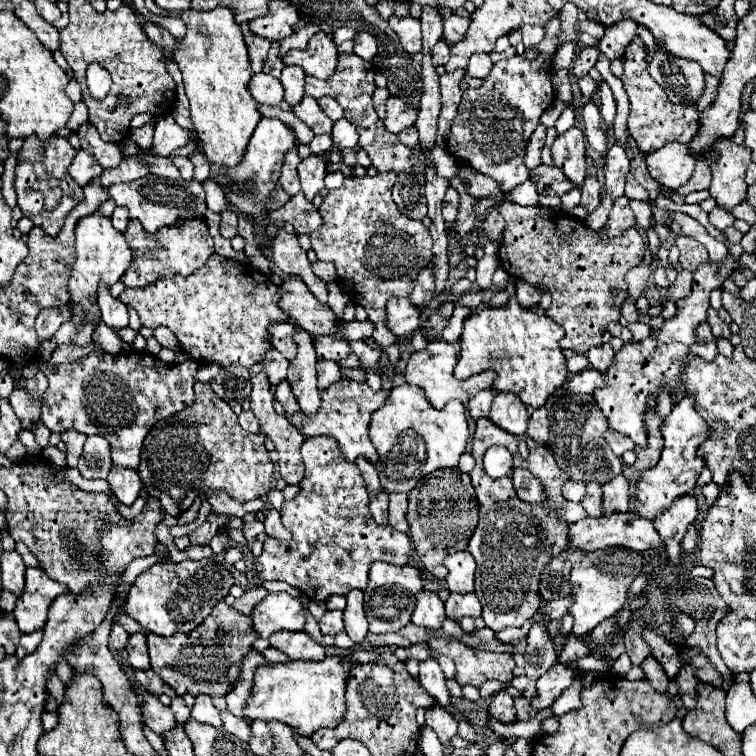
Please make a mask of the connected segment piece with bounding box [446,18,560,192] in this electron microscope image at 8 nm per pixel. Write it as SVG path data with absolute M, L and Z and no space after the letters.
M554 18L546 24L546 36L538 44L540 58L524 60L514 56L494 64L492 72L484 78L480 88L468 88L462 94L458 116L452 122L450 138L446 150L474 170L494 178L502 192L516 188L528 178L528 168L524 166L524 150L530 134L538 126L542 112L554 100L550 62L556 54L556 40L560 36L560 20Z

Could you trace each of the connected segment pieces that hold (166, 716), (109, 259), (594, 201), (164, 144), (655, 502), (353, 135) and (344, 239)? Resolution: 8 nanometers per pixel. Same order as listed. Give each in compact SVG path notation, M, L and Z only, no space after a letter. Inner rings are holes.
M146 696L142 700L142 714L144 714L144 724L148 728L152 728L158 734L164 734L166 730L176 728L176 720L174 714L170 712L168 706L164 706L158 696Z
M94 212L90 216L84 216L78 220L76 224L76 264L72 268L70 274L70 282L68 282L68 290L72 296L72 320L64 322L60 326L60 330L56 332L56 340L58 344L70 344L70 334L74 334L76 328L80 328L84 322L92 322L100 318L100 312L96 310L96 290L98 284L104 282L108 286L112 286L114 282L118 282L122 278L122 274L128 270L130 262L132 262L132 250L124 238L122 232L118 232L110 218Z
M594 174L588 176L584 180L584 186L580 190L582 190L582 202L580 202L580 206L584 206L588 214L592 214L598 208L598 204L600 204L600 200L598 200L598 190L600 190L598 178Z
M162 116L156 122L156 130L154 130L154 142L152 142L152 156L170 156L176 148L184 146L190 142L190 132L180 128L174 118Z
M684 396L670 412L670 416L662 422L660 432L664 436L664 450L658 460L658 464L638 478L636 494L634 494L634 514L640 514L640 518L654 520L658 518L668 506L684 494L690 494L696 486L696 480L704 468L704 462L698 458L696 450L708 436L708 424L696 414L692 396Z
M340 118L334 122L334 130L332 130L332 142L338 150L344 150L344 148L354 148L358 144L358 132L356 128L346 120L346 118Z
M376 174L356 178L350 176L338 190L330 190L324 196L320 214L324 226L310 234L312 250L318 260L334 262L342 290L354 304L364 306L368 318L374 322L374 340L380 346L390 346L396 336L386 326L386 302L392 296L408 296L416 286L420 270L432 260L432 236L428 228L400 214L392 200L392 186L396 174Z

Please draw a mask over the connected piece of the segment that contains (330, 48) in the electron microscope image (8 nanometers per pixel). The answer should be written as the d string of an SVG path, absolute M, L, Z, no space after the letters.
M318 32L308 42L306 50L290 50L282 56L282 62L286 66L300 66L308 76L316 76L320 80L330 78L330 74L336 70L338 64L338 52L336 44L330 36L324 32Z

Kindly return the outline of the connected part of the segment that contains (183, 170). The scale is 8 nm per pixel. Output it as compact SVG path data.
M176 156L172 162L174 162L174 166L178 168L178 172L180 172L180 176L182 176L184 180L192 180L192 172L194 172L194 166L192 166L192 162L190 162L188 158Z

